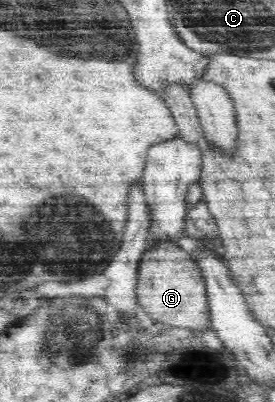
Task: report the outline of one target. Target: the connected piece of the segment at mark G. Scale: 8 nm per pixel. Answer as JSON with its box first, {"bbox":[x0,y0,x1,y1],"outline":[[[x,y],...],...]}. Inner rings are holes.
{"bbox":[135,238,210,333],"outline":[[[159,238],[145,246],[137,262],[135,297],[152,321],[166,326],[205,333],[210,324],[210,314],[199,265],[189,252],[171,238]]]}

